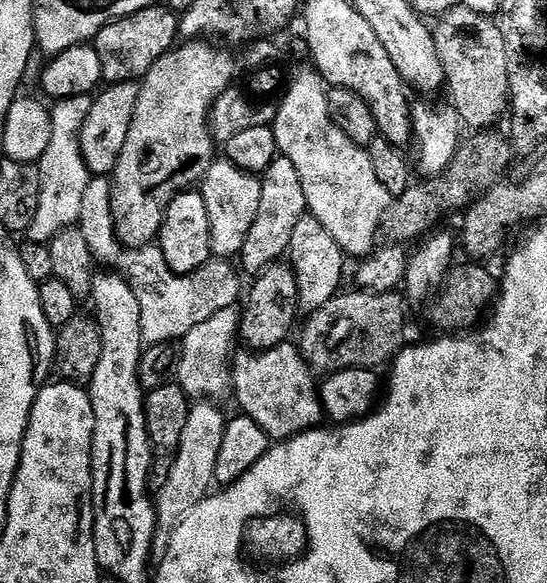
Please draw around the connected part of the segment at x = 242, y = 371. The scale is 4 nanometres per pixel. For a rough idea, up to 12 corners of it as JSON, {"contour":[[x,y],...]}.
{"contour":[[298,344],[236,352],[230,388],[272,442],[324,420]]}

